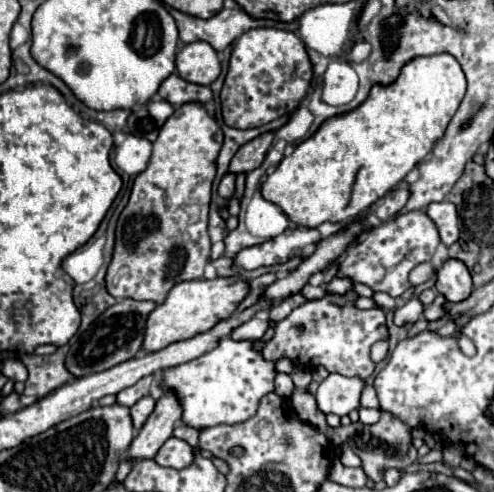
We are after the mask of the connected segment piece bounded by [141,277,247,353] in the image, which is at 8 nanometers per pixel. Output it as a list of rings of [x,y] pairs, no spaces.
[[[217,277],[217,279],[199,279],[199,281],[181,281],[175,285],[167,299],[157,305],[145,319],[145,337],[141,349],[147,353],[159,351],[171,343],[183,341],[187,337],[195,337],[195,333],[203,333],[203,329],[211,329],[211,325],[231,317],[237,305],[247,297],[247,283],[237,277]]]

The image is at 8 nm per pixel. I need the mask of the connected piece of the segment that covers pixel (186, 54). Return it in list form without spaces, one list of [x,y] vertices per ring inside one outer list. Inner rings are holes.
[[[195,41],[185,45],[177,53],[177,73],[185,81],[197,85],[211,85],[221,73],[217,51],[211,49],[211,45],[207,45],[205,41]]]

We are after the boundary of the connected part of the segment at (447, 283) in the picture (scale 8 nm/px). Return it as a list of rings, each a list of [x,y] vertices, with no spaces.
[[[459,259],[443,261],[443,265],[437,269],[435,287],[447,301],[451,301],[451,303],[463,301],[463,297],[469,297],[469,293],[473,289],[469,269]]]

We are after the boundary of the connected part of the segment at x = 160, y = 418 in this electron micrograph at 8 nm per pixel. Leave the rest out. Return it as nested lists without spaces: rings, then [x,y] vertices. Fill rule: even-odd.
[[[165,391],[163,397],[157,401],[153,413],[133,439],[127,457],[129,459],[153,459],[159,447],[171,437],[175,423],[181,419],[181,403],[173,391]]]

